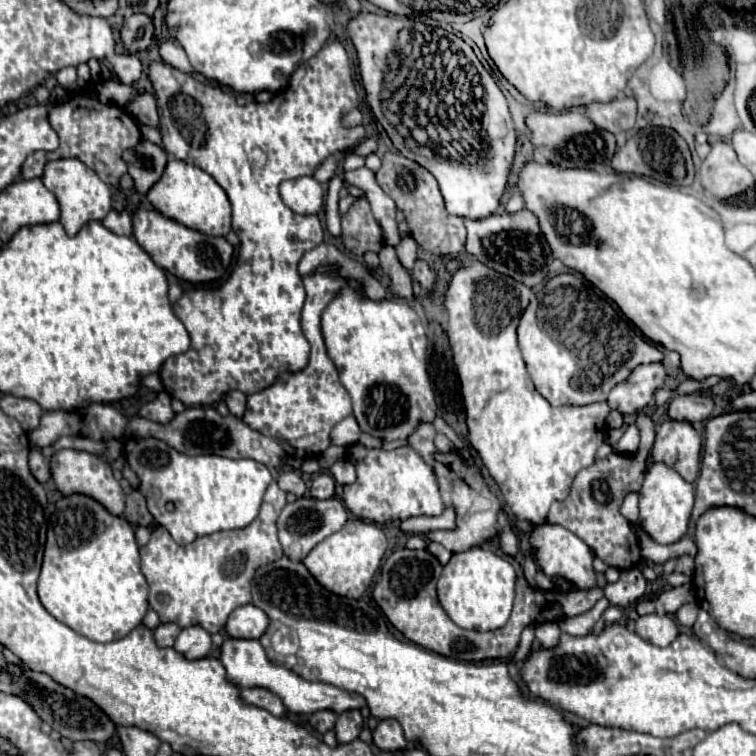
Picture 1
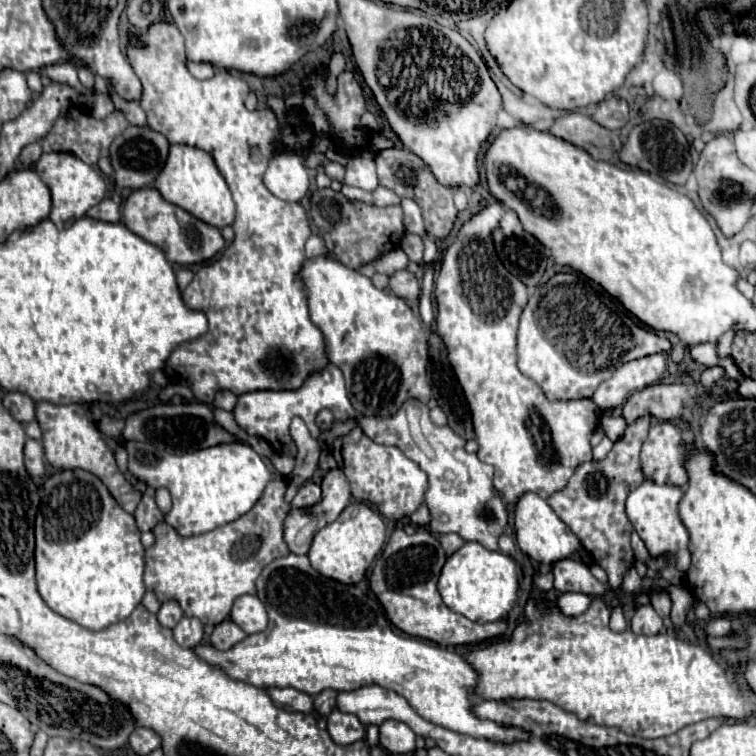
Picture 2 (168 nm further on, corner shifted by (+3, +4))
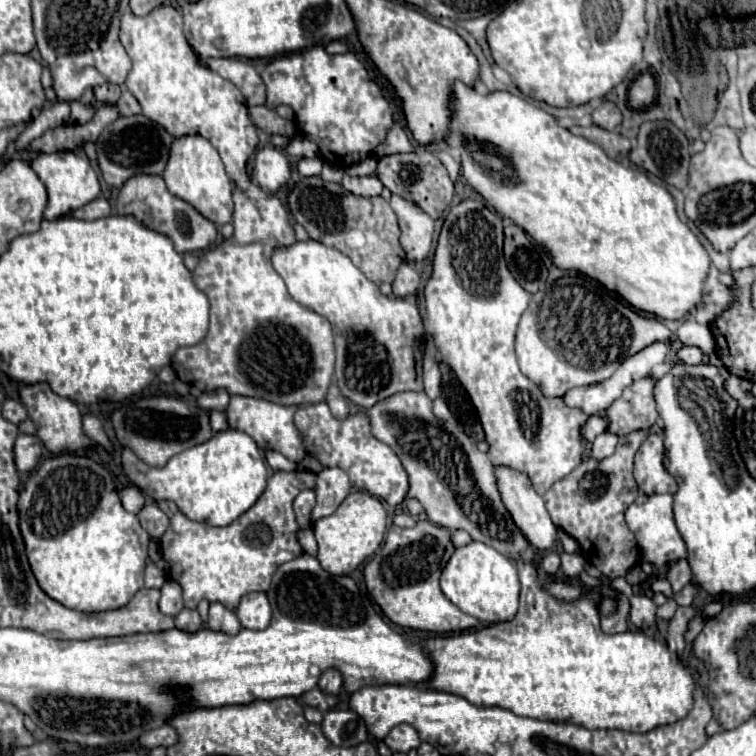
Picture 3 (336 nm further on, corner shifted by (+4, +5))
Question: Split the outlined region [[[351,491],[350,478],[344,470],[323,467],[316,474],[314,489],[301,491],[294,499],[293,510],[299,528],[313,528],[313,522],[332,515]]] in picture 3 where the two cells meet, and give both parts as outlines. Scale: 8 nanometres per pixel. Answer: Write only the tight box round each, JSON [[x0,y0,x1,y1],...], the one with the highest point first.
[[311,467,351,522],[293,489,316,528]]

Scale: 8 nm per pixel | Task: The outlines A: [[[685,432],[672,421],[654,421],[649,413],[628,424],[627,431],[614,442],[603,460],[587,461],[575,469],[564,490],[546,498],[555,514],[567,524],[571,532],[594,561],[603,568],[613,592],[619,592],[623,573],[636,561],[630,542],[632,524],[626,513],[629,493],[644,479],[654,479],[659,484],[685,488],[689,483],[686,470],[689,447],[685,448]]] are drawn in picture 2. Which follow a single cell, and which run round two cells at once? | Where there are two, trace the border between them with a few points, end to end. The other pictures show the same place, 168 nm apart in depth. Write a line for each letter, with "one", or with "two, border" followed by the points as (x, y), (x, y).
A: two, border (654, 421), (649, 426), (647, 436), (643, 440), (639, 453), (642, 473), (645, 478)

